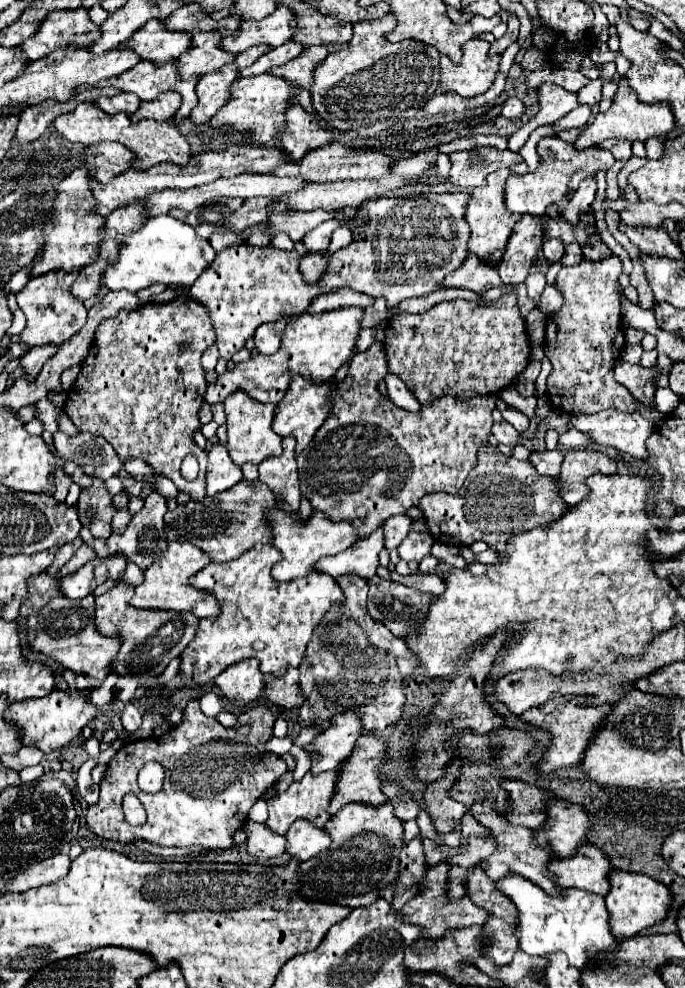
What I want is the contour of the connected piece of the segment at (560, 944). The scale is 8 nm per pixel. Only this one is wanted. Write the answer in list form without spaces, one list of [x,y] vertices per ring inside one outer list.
[[[506,876],[504,880],[498,880],[496,886],[512,898],[520,912],[520,950],[530,956],[550,956],[554,952],[564,952],[570,960],[570,966],[578,970],[604,972],[612,968],[612,960],[608,956],[614,956],[620,950],[620,940],[610,930],[610,912],[606,910],[602,896],[582,892],[578,888],[568,888],[564,898],[552,898],[542,888],[538,888],[530,880],[524,880],[522,876]]]

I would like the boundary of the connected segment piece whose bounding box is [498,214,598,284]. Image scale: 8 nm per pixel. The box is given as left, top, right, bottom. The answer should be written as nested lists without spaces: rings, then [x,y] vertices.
[[[524,214],[522,220],[514,226],[514,232],[512,232],[512,236],[510,236],[510,244],[506,246],[506,252],[504,252],[504,256],[502,256],[500,264],[498,264],[500,278],[502,278],[504,284],[520,284],[520,282],[524,282],[524,280],[526,280],[526,274],[530,272],[530,268],[532,268],[536,256],[540,254],[542,242],[544,242],[546,238],[558,238],[558,240],[562,240],[564,244],[574,244],[574,242],[578,242],[578,244],[582,246],[582,244],[586,244],[586,240],[588,240],[590,236],[596,236],[596,234],[598,234],[596,226],[584,224],[582,220],[578,220],[578,224],[572,226],[570,220],[566,220],[564,216],[552,218],[552,216],[548,216],[548,214],[542,214],[542,216]]]

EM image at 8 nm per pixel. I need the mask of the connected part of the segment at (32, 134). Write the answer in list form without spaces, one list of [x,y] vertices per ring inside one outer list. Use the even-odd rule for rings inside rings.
[[[44,100],[42,104],[26,108],[20,114],[20,124],[18,124],[18,132],[14,136],[14,144],[26,144],[26,142],[38,140],[56,116],[74,110],[76,104],[78,104],[76,100],[68,100],[68,102]]]

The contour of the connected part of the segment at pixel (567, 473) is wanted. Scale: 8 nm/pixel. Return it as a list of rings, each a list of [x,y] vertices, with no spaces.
[[[570,450],[564,456],[562,462],[562,470],[558,480],[562,480],[562,484],[566,484],[562,498],[566,500],[568,506],[576,506],[578,502],[582,502],[588,494],[590,488],[586,488],[586,478],[602,472],[602,474],[616,474],[616,460],[608,458],[606,454],[598,452],[598,450]]]

